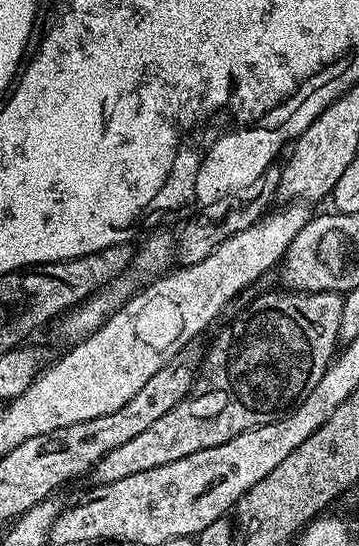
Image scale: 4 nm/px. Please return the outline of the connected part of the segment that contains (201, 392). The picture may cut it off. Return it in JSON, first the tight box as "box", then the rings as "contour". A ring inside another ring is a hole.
{"box":[89,289,343,486],"contour":[[[278,289],[279,291],[267,291],[264,295],[259,295],[235,320],[231,323],[228,331],[223,331],[211,343],[211,348],[206,348],[203,356],[203,366],[199,368],[199,374],[195,377],[195,383],[191,386],[191,391],[181,401],[177,401],[177,405],[173,405],[173,409],[169,409],[169,413],[165,413],[165,417],[160,417],[153,425],[149,425],[149,429],[144,429],[142,433],[137,433],[137,437],[133,437],[133,441],[125,441],[125,445],[117,445],[117,449],[109,449],[109,453],[105,453],[105,457],[101,457],[101,461],[97,461],[97,465],[92,467],[89,472],[90,482],[94,486],[109,485],[113,481],[121,481],[124,477],[133,477],[133,473],[145,473],[145,469],[157,469],[157,465],[169,465],[169,461],[181,461],[181,457],[189,457],[189,453],[201,453],[201,449],[213,449],[213,445],[225,445],[233,437],[237,437],[237,433],[245,433],[249,429],[257,429],[261,425],[269,425],[278,419],[284,419],[294,407],[299,407],[309,397],[309,393],[313,393],[313,389],[321,381],[323,374],[327,372],[331,366],[332,359],[337,354],[337,346],[340,342],[339,330],[341,329],[341,309],[343,308],[343,295],[333,292],[295,292],[286,289]]]}

